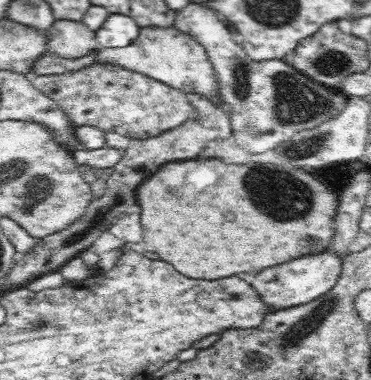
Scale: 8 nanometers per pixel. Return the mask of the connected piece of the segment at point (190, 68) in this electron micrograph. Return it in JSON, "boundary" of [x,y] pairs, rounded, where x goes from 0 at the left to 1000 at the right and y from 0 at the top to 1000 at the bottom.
{"boundary":[[[396,68],[380,74],[372,97],[348,118],[318,126],[270,126],[256,134],[267,168],[310,168],[337,182],[410,203],[482,242],[534,250],[601,295],[617,297],[617,279],[593,253],[593,224],[580,179],[558,145],[553,124],[515,95],[466,68]]]}

